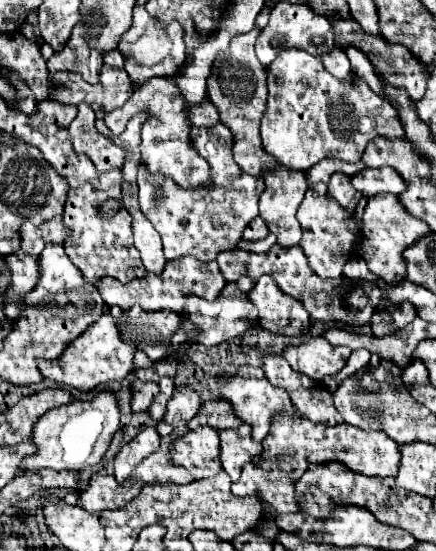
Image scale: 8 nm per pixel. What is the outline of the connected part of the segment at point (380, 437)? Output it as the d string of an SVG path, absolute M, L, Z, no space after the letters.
M280 412L272 418L272 426L270 426L270 432L268 436L262 440L262 454L260 454L260 462L258 465L254 465L252 462L247 463L242 468L242 476L238 482L232 484L232 492L236 496L252 496L260 494L276 512L298 512L298 506L296 506L296 500L294 496L290 496L290 482L294 484L302 474L304 470L308 468L310 462L342 462L342 464L348 464L350 470L354 472L360 472L360 474L376 474L376 476L396 476L398 472L398 464L400 464L400 450L399 445L389 438L384 432L371 431L364 432L356 426L350 426L350 424L338 424L334 428L330 426L324 426L324 424L314 424L310 422L308 418L300 416L300 414L286 414L286 412Z

